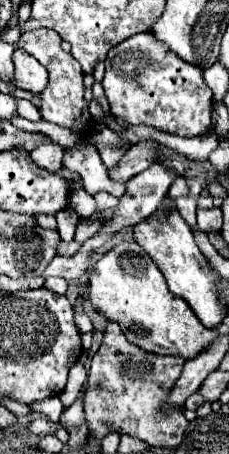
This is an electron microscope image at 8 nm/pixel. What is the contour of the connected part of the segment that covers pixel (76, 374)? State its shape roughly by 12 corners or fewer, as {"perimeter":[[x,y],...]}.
{"perimeter":[[82,362],[70,368],[68,384],[60,394],[64,406],[70,406],[86,382]]}

